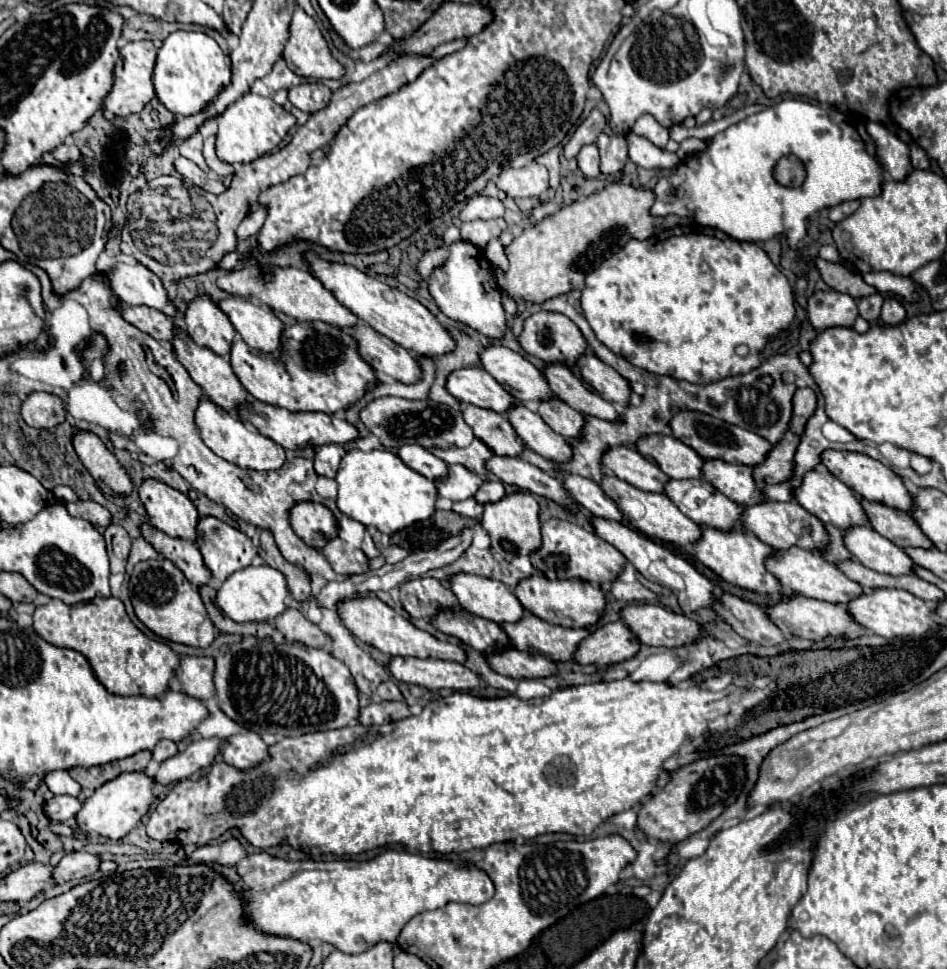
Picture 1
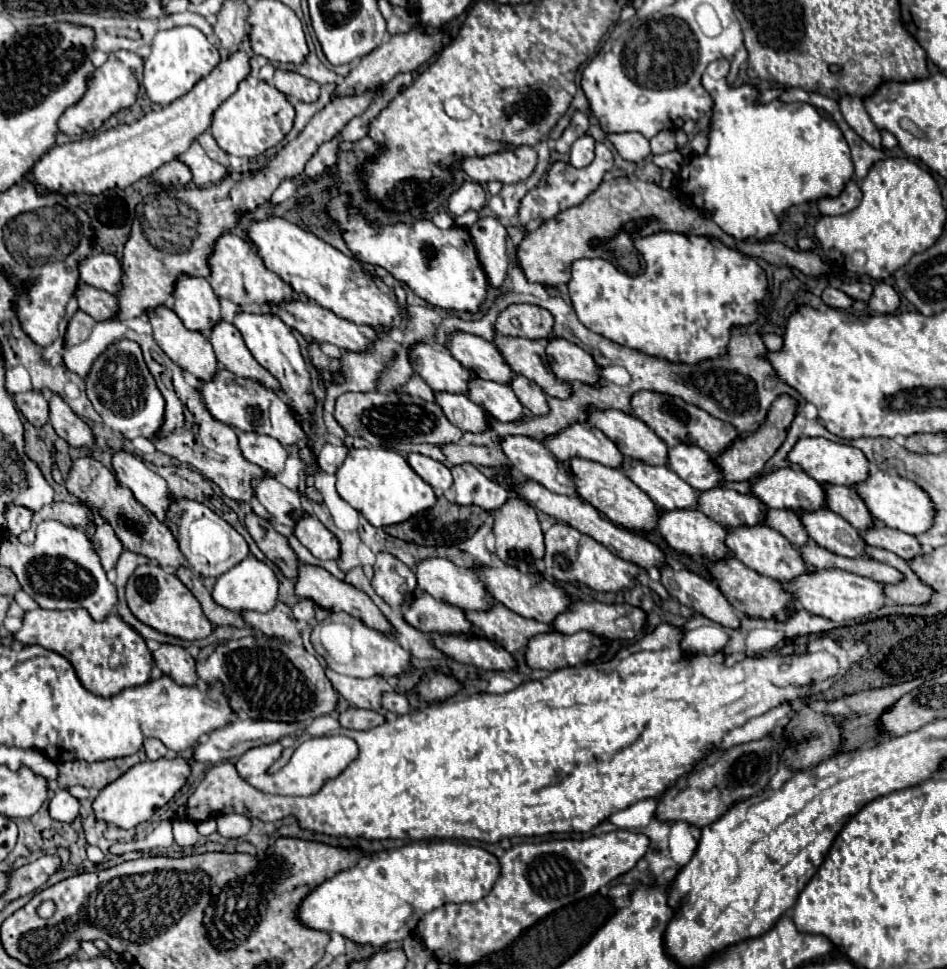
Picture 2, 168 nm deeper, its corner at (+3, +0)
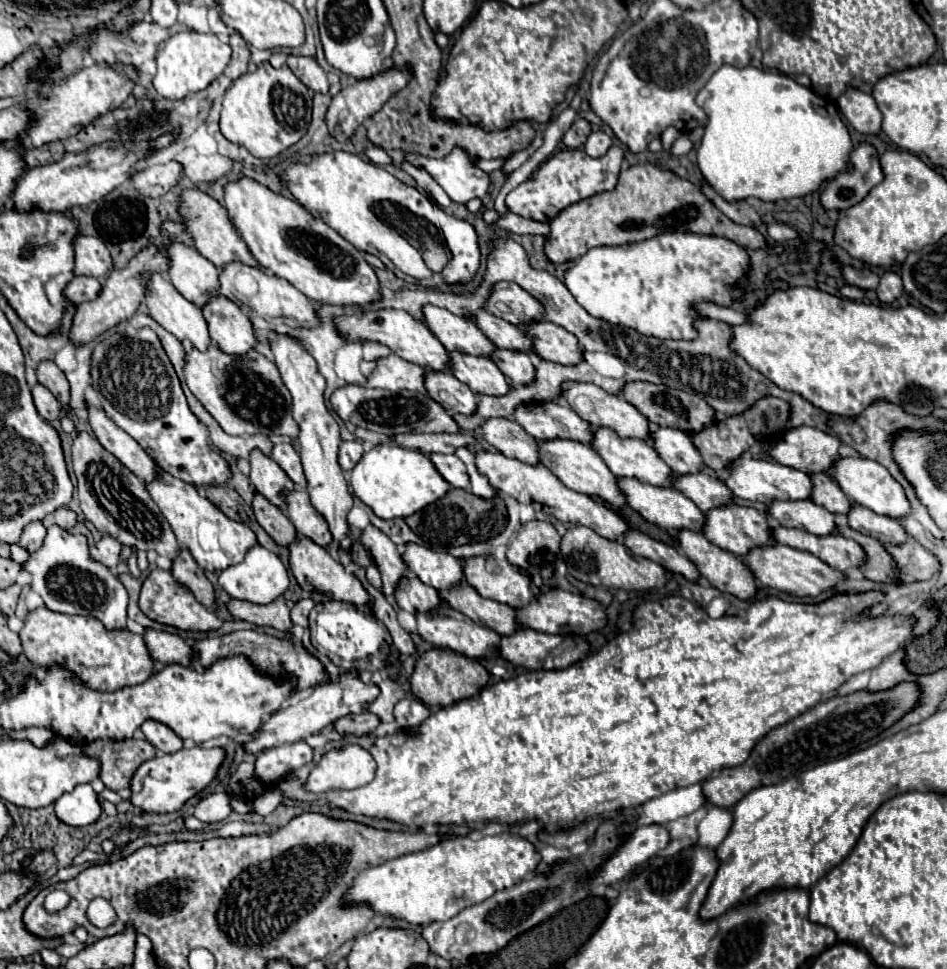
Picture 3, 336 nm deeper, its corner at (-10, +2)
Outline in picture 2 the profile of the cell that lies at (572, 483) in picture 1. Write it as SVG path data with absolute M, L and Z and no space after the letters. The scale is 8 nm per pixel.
M505 435L501 437L499 447L511 461L513 471L545 485L553 493L577 495L573 481L569 479L569 471L563 469L561 461L553 459L553 455L545 451L543 443L523 435Z

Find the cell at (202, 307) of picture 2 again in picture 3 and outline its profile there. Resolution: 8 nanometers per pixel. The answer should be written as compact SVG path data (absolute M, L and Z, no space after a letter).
M182 243L168 247L170 283L194 305L202 307L210 301L210 293L218 293L218 269L196 249Z

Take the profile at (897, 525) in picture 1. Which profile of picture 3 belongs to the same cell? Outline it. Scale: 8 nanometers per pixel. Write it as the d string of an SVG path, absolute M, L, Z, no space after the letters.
M812 473L812 485L814 485L814 493L812 493L812 501L826 507L832 513L840 513L846 515L852 509L852 501L846 497L846 493L842 493L838 481L834 481L834 477L830 477L828 473Z

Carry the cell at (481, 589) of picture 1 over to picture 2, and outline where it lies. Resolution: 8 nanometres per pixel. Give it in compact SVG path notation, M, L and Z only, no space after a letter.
M429 557L429 559L421 559L417 563L415 569L415 577L417 577L417 585L421 591L429 593L431 597L451 603L459 609L485 609L491 607L493 599L489 597L489 593L485 591L485 585L479 581L477 573L473 569L465 569L465 567L457 567L455 563L451 563L449 559L441 559L441 557Z

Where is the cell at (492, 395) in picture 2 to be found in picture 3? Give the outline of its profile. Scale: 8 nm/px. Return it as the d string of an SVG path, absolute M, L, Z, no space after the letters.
M450 353L452 359L452 375L466 383L474 393L486 393L492 397L502 397L508 393L512 385L502 377L502 371L494 365L492 359L472 357L464 353Z

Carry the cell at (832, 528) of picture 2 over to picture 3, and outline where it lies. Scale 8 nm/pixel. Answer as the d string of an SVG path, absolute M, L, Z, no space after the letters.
M812 499L804 501L774 501L768 505L768 515L774 517L782 527L798 527L814 535L830 535L836 533L836 515L830 513L828 509L822 509L820 505L814 505Z

